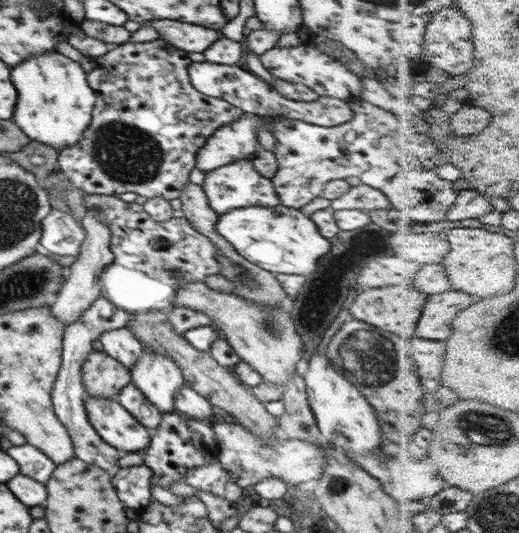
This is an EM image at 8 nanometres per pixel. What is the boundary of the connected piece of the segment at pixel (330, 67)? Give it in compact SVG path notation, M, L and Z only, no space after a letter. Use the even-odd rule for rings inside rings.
M294 46L293 48L272 48L260 55L262 66L272 74L286 82L294 82L308 86L319 96L330 96L343 101L359 99L363 89L361 78L353 73L335 56L320 51L316 47Z

